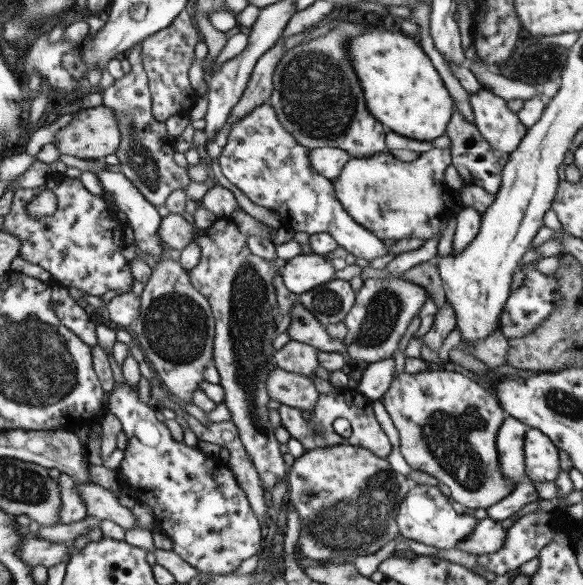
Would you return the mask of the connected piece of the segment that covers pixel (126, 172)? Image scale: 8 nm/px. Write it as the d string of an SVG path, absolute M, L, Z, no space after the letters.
M138 43L123 55L128 60L130 70L120 79L115 79L111 86L101 90L101 105L112 110L118 125L120 143L116 148L115 156L122 175L131 181L148 203L155 206L162 205L175 189L185 189L189 179L185 168L174 164L172 160L176 138L166 134L164 122L158 122L152 118L147 77L141 64L140 53L142 53L142 46Z

